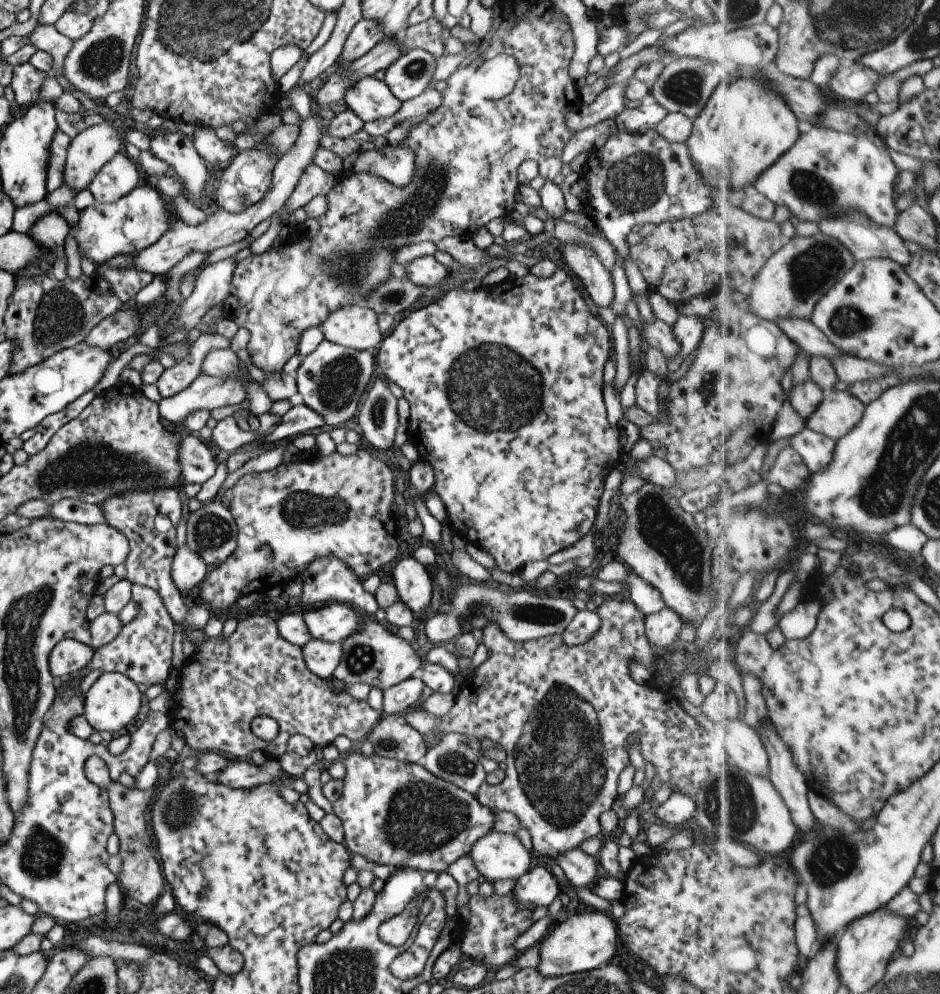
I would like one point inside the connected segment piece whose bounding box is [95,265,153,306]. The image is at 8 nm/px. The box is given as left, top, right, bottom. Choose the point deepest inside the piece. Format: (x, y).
(125, 284)

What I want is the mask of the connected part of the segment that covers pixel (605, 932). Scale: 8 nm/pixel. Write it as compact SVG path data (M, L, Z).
M589 910L555 924L554 930L537 944L540 945L540 964L537 968L542 976L558 978L588 972L604 963L610 963L610 959L614 957L619 937L616 920L610 916L610 912Z

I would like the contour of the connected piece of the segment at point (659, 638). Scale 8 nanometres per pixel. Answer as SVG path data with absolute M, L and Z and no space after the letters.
M668 606L662 608L660 612L645 616L644 624L645 634L652 646L662 650L680 649L684 646L680 640L680 630L684 622L678 616L678 612L670 610Z

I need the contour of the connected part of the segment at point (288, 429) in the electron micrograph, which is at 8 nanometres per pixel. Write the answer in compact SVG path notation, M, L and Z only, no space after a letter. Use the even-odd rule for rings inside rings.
M304 404L294 405L280 418L274 432L265 440L275 444L285 443L294 436L302 436L316 428L322 428L324 424L326 424L324 418L318 412L314 412L312 408L308 408Z

